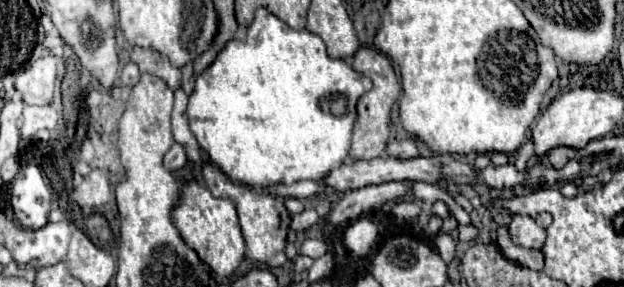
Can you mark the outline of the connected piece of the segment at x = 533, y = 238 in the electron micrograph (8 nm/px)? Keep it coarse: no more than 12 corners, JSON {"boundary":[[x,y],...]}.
{"boundary":[[516,214],[510,236],[518,246],[540,250],[546,230]]}

